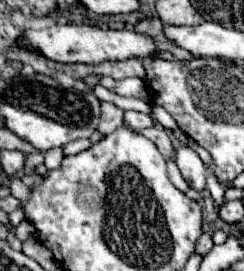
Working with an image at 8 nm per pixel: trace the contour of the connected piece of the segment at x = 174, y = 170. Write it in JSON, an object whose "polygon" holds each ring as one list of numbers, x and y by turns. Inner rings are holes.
{"polygon":[[169,159,167,161,167,167,169,167,169,179,171,179,171,183,179,189,179,191,187,191,189,189,189,183,183,179,183,175,181,175,181,171,179,171,179,167,177,167,177,163,173,161,173,159]]}

